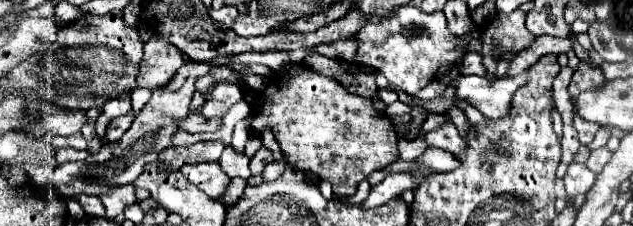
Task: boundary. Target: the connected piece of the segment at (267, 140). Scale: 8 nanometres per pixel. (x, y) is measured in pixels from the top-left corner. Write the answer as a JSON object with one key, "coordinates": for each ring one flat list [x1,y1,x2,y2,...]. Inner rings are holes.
{"coordinates":[[263,128,263,130,261,130,261,144,263,144,265,148,273,150,274,160,280,158,279,153,282,153,282,151,275,140,275,136,271,136,271,128]]}

